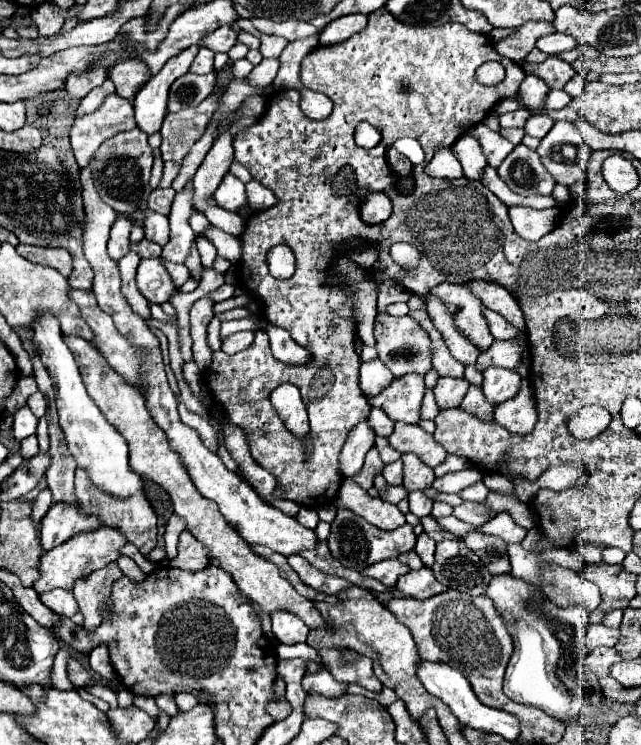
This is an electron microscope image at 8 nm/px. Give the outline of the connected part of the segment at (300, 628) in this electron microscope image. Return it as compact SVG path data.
M278 609L272 613L272 633L280 643L302 643L308 637L308 625L294 613Z

